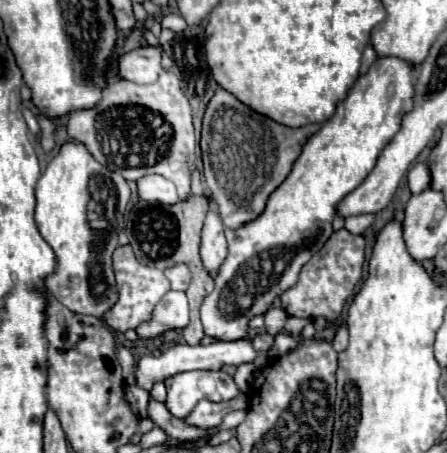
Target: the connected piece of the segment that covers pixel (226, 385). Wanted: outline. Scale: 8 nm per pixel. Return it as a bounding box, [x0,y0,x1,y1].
[166,370,240,418]

